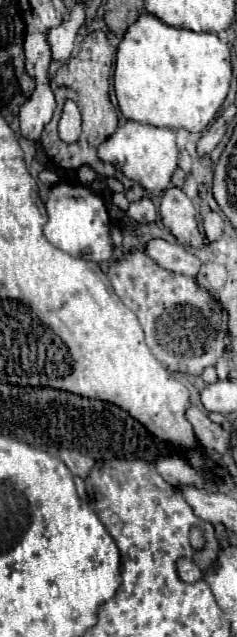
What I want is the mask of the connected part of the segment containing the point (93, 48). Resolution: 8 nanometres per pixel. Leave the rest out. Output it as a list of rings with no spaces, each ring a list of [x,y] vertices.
[[[94,31],[94,33],[90,33],[90,35],[82,41],[80,53],[78,53],[76,57],[68,59],[68,61],[60,67],[60,73],[56,73],[54,79],[52,79],[52,89],[58,89],[58,85],[60,85],[60,87],[70,87],[70,89],[74,89],[74,91],[78,93],[76,103],[78,103],[78,107],[80,107],[80,111],[82,111],[82,135],[80,135],[80,139],[78,139],[76,143],[72,143],[72,145],[66,145],[64,141],[60,141],[58,131],[56,131],[56,123],[58,123],[58,117],[60,117],[58,113],[60,113],[60,111],[56,111],[54,117],[52,117],[52,121],[44,127],[42,137],[40,137],[40,143],[42,143],[44,151],[46,151],[46,155],[48,155],[56,165],[60,165],[60,167],[64,167],[64,169],[80,169],[82,165],[88,165],[88,167],[92,167],[92,169],[94,169],[98,175],[102,175],[102,177],[114,177],[114,179],[122,181],[124,187],[126,187],[128,201],[140,201],[142,195],[144,195],[144,189],[142,189],[138,183],[126,179],[126,177],[124,177],[116,167],[112,167],[110,163],[104,163],[102,159],[98,159],[98,153],[96,153],[98,147],[116,131],[116,125],[118,125],[116,111],[114,111],[114,107],[112,107],[112,103],[110,103],[110,97],[108,97],[108,79],[110,79],[110,69],[113,69],[114,59],[115,50],[110,47],[106,33]]]

